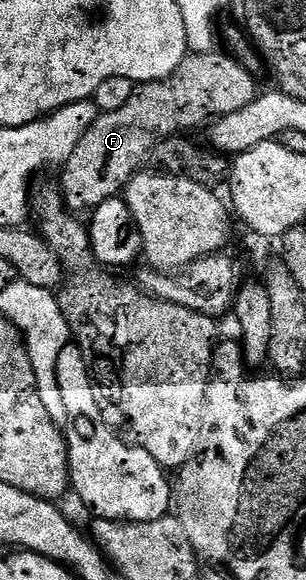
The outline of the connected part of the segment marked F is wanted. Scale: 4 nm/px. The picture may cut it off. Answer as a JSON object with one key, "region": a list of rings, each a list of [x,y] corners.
{"region":[[[210,52],[207,54],[188,53],[183,64],[175,68],[171,76],[154,82],[142,82],[134,85],[131,100],[123,104],[123,108],[115,108],[115,112],[98,113],[95,124],[87,128],[83,140],[75,144],[75,152],[71,152],[69,159],[63,163],[60,171],[61,182],[59,189],[70,211],[92,211],[103,200],[118,197],[124,191],[133,175],[142,169],[141,161],[152,155],[153,147],[159,145],[165,138],[184,135],[193,132],[196,126],[204,127],[218,118],[227,116],[231,112],[239,112],[239,108],[247,108],[251,100],[255,100],[259,93],[258,79],[244,64],[228,53]]]}

